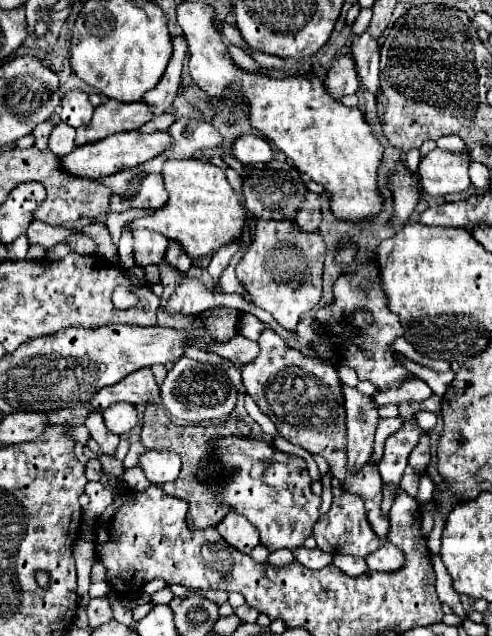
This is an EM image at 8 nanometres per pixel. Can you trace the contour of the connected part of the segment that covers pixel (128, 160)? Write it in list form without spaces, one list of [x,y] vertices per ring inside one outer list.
[[[130,130],[126,134],[112,134],[110,138],[104,138],[102,142],[94,142],[94,144],[86,144],[86,146],[78,146],[76,150],[72,150],[68,156],[62,156],[62,166],[66,172],[74,174],[74,176],[82,176],[82,178],[104,178],[104,176],[112,176],[124,168],[132,168],[132,166],[140,166],[142,162],[148,162],[152,158],[156,158],[158,154],[162,154],[164,150],[172,148],[174,138],[168,132],[138,132],[138,130]]]

